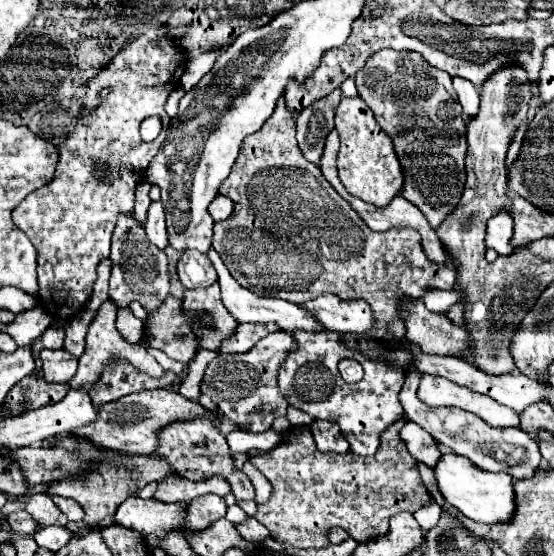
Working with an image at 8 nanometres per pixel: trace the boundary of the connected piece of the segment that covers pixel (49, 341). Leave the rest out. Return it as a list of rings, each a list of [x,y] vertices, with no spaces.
[[[51,324],[41,336],[39,340],[35,340],[31,344],[33,352],[39,354],[43,348],[51,348],[51,350],[57,350],[57,348],[63,348],[63,340],[65,340],[65,330],[63,328],[57,328],[55,324]]]

